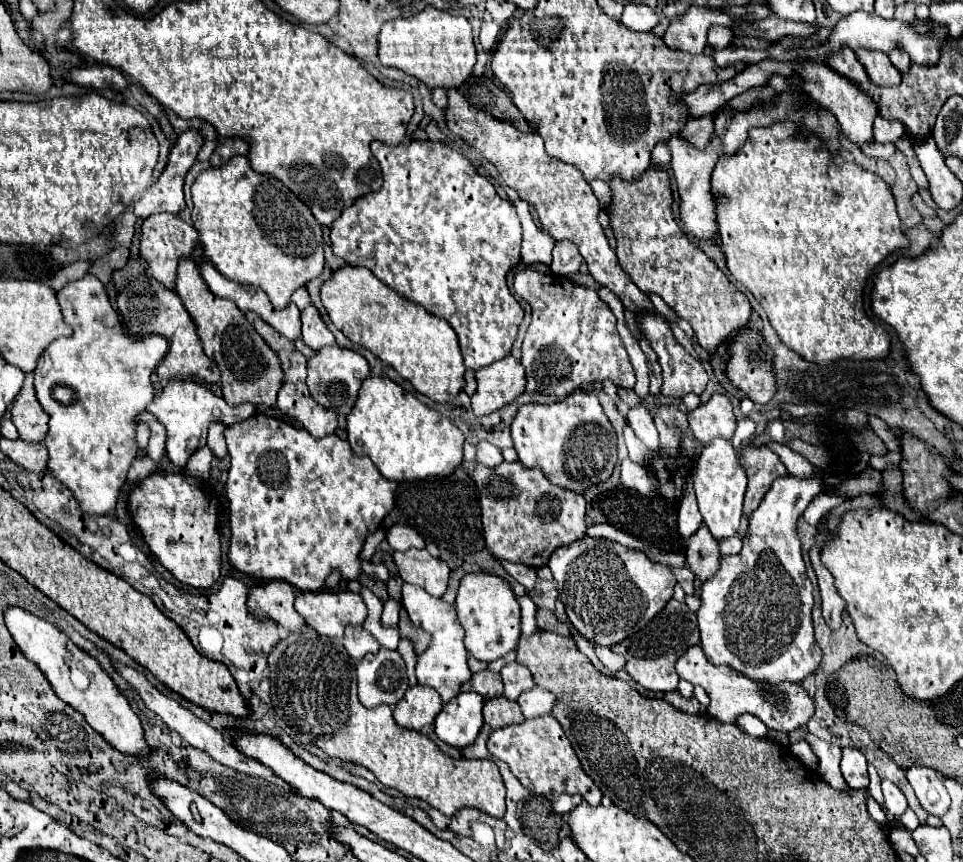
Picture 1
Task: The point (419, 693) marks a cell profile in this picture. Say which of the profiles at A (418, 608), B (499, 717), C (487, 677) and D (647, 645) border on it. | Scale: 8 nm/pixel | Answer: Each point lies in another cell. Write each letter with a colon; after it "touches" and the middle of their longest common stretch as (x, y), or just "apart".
A: touches (433, 689)
B: apart
C: apart
D: apart

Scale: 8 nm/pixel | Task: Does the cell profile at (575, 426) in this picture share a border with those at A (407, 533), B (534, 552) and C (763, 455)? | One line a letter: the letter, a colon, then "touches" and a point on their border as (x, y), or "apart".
A: apart
B: touches (547, 478)
C: apart

